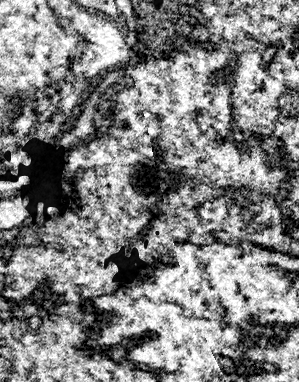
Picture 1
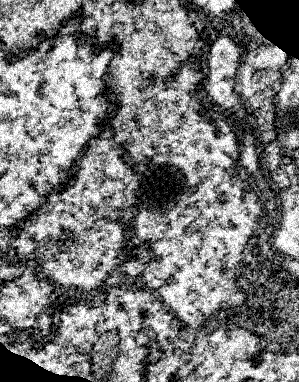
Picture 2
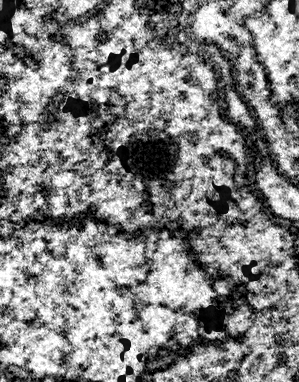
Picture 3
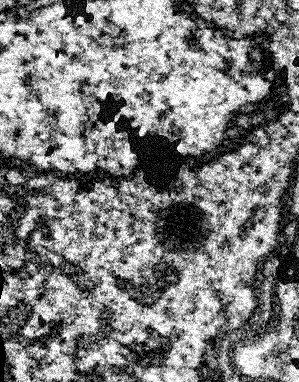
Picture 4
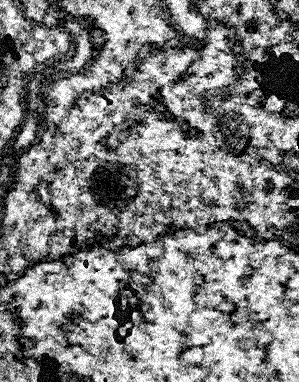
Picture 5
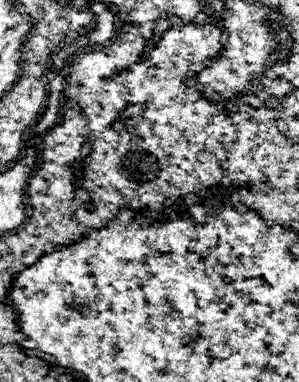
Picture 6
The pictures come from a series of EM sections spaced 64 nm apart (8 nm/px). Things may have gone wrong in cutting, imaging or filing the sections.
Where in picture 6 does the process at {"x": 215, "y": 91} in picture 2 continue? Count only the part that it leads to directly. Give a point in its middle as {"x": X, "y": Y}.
{"x": 2, "y": 200}

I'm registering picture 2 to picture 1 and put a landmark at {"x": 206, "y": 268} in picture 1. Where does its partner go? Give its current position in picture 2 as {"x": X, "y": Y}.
{"x": 38, "y": 165}

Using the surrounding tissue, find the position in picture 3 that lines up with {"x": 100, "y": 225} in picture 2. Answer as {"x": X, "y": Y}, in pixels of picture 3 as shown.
{"x": 80, "y": 171}

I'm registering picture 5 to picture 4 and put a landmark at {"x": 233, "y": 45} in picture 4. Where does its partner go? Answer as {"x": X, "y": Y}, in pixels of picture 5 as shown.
{"x": 64, "y": 350}

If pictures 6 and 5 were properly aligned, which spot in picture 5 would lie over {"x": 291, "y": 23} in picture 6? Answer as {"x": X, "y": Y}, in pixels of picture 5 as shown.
{"x": 264, "y": 43}

